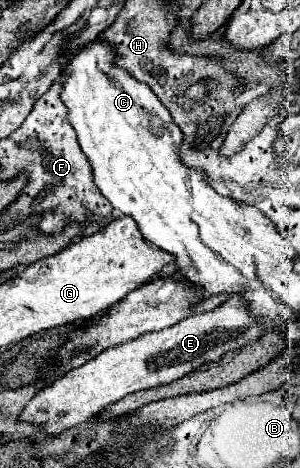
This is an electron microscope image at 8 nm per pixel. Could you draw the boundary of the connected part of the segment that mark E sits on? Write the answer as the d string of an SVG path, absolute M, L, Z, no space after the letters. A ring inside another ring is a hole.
M229 298L229 302L217 306L211 312L193 314L161 332L149 332L127 344L101 352L91 362L67 372L63 378L39 390L25 404L19 420L39 426L41 432L49 438L59 436L73 426L85 424L105 406L121 400L123 396L171 384L173 380L189 374L193 368L219 360L225 352L237 350L263 334L263 324L259 324L257 318L249 316L247 306L237 298Z

